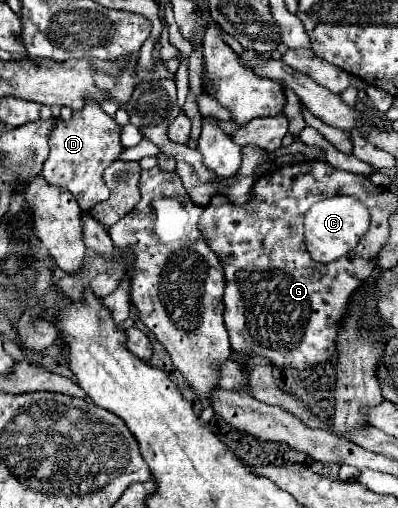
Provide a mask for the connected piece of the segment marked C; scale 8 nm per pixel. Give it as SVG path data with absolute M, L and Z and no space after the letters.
M331 198L329 202L313 204L305 214L305 246L315 262L333 262L345 256L369 228L369 212L365 204L351 198Z

